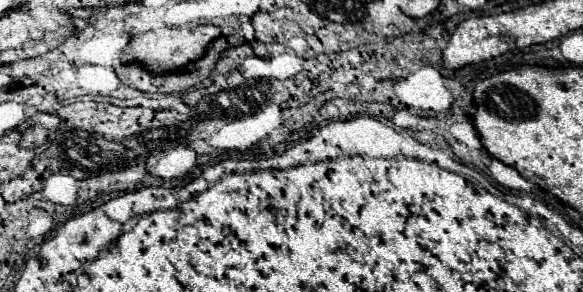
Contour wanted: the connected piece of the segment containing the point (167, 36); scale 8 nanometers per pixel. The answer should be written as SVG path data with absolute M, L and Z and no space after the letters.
M212 24L196 28L156 28L142 34L134 34L130 40L130 50L122 54L122 62L136 62L150 74L184 74L194 72L198 60L204 56L206 48L220 36L220 28Z

